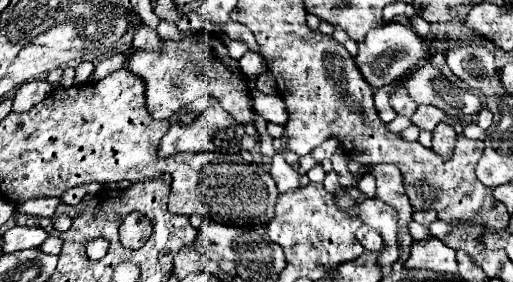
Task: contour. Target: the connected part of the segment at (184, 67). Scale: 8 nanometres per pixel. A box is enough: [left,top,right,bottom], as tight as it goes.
[124,30,256,124]

